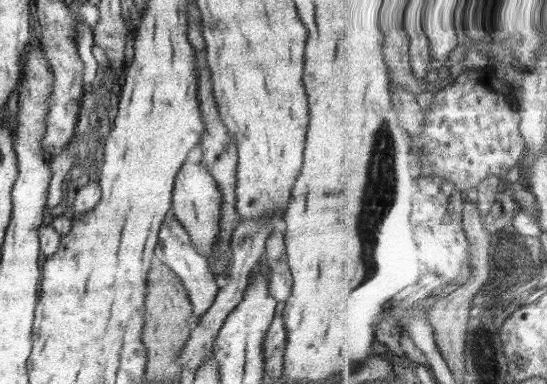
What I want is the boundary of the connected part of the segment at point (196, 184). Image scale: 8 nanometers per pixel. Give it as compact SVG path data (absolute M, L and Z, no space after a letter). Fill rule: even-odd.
M197 148L191 149L186 161L176 174L171 208L174 209L175 218L188 232L198 253L207 260L211 259L213 243L217 243L217 237L221 232L222 196L217 181L201 161L201 152Z

